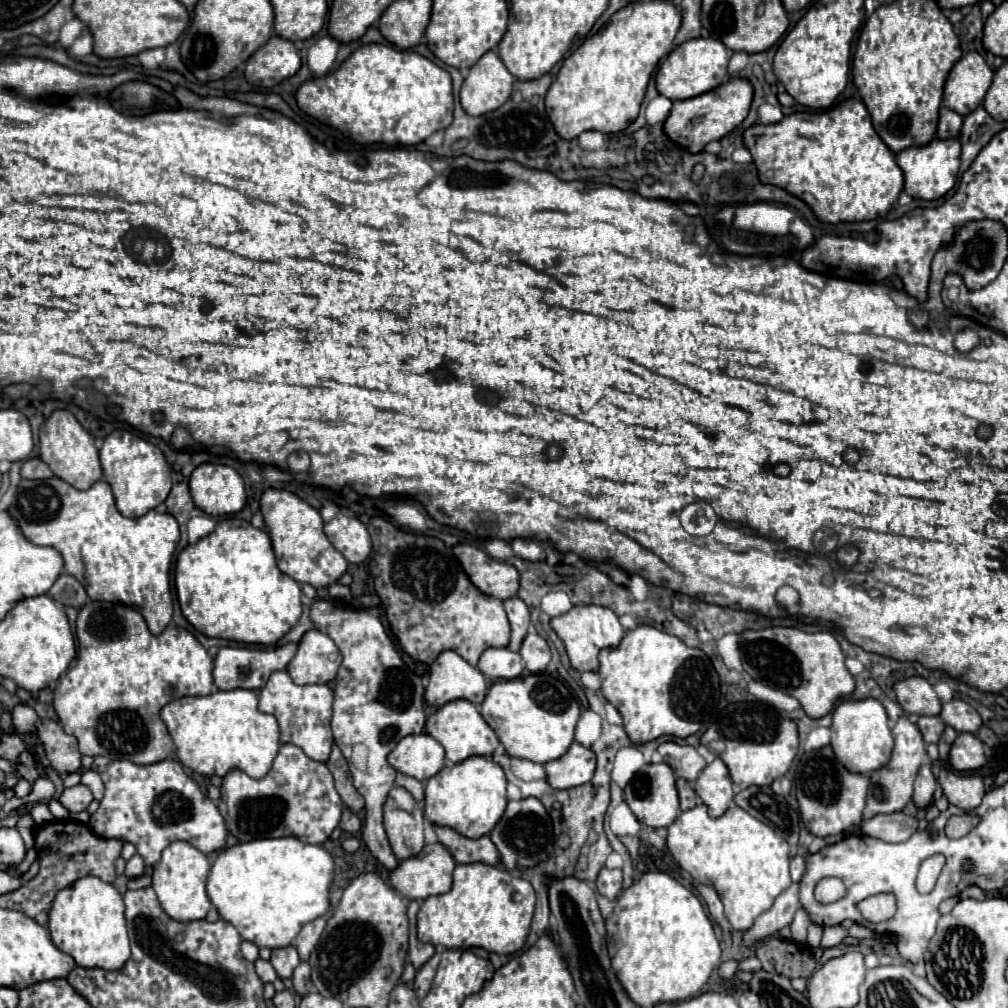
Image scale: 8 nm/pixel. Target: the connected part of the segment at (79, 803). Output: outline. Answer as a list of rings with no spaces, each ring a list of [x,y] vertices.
[[[77,784],[73,788],[65,788],[59,802],[69,810],[69,812],[81,812],[85,810],[93,800],[93,794],[87,786],[83,784]]]

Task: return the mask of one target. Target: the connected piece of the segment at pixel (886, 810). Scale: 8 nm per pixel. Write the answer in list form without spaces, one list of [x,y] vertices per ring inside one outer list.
[[[903,714],[897,724],[893,726],[893,738],[895,738],[895,748],[891,754],[891,760],[887,766],[875,770],[871,774],[871,788],[867,794],[867,806],[864,809],[864,818],[869,819],[875,814],[891,814],[897,810],[903,810],[903,806],[911,800],[913,796],[913,782],[915,776],[921,768],[923,762],[927,762],[927,752],[925,752],[925,742],[919,732],[919,728],[909,720],[907,714]]]

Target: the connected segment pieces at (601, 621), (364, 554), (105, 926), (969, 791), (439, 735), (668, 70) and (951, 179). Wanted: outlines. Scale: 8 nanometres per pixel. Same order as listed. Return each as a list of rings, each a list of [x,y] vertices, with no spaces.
[[[591,604],[591,606],[573,606],[569,612],[551,618],[551,628],[563,640],[567,656],[571,660],[571,666],[579,672],[597,670],[599,668],[599,660],[597,660],[599,650],[607,648],[607,646],[617,646],[617,642],[621,642],[621,638],[625,636],[625,630],[619,624],[617,614],[613,614],[609,608],[595,606],[595,604]]]
[[[337,514],[325,524],[325,534],[347,562],[361,564],[371,555],[371,536],[359,518]]]
[[[85,876],[57,894],[47,926],[53,944],[69,954],[77,966],[121,970],[131,956],[123,898],[113,884],[101,882],[95,876]]]
[[[941,768],[937,780],[949,804],[961,810],[975,810],[981,804],[981,798],[985,796],[985,784],[979,776],[959,774],[949,768]]]
[[[453,700],[453,702],[441,706],[433,716],[427,718],[425,728],[437,742],[441,742],[441,746],[445,748],[447,760],[451,760],[455,764],[467,760],[471,756],[491,756],[493,750],[499,746],[497,734],[483,720],[477,706],[469,700]]]
[[[693,38],[677,46],[667,60],[657,70],[657,90],[659,94],[667,96],[669,100],[687,100],[693,96],[699,96],[707,90],[717,88],[727,78],[727,64],[729,64],[731,52],[727,54],[727,48],[721,40],[715,38]]]
[[[933,138],[925,146],[911,146],[897,154],[897,164],[905,172],[905,192],[913,198],[937,200],[945,196],[957,182],[957,172],[961,166],[961,142],[957,138]]]

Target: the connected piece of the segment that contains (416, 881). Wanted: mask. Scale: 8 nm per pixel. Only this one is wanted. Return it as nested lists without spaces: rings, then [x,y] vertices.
[[[427,844],[417,856],[411,856],[407,860],[403,860],[397,870],[393,870],[391,874],[391,884],[393,888],[403,894],[409,900],[421,900],[427,896],[435,896],[435,894],[445,894],[451,890],[451,882],[453,882],[453,868],[457,866],[455,858],[451,856],[451,852],[441,844]]]

